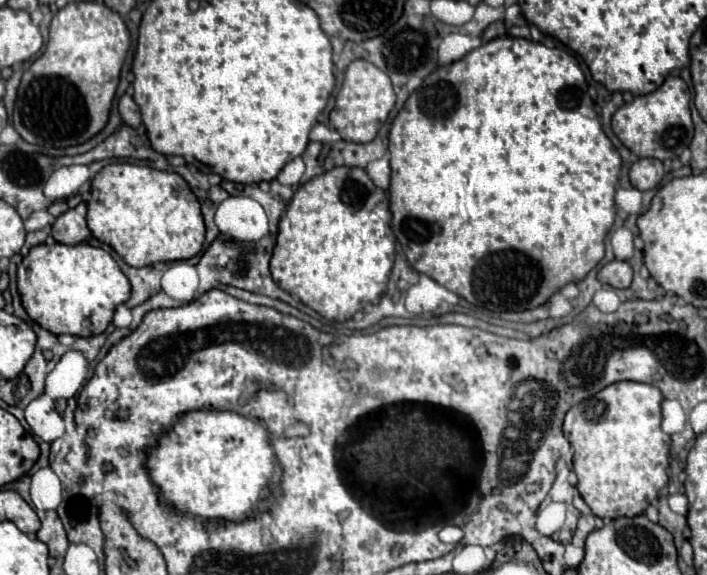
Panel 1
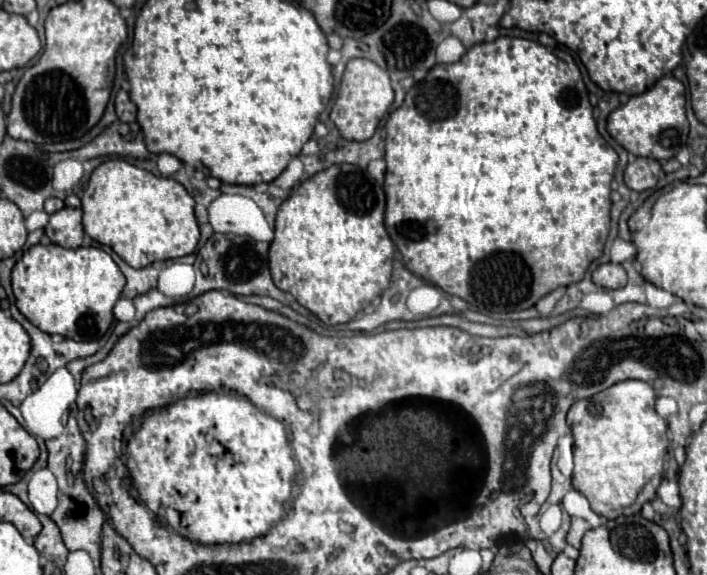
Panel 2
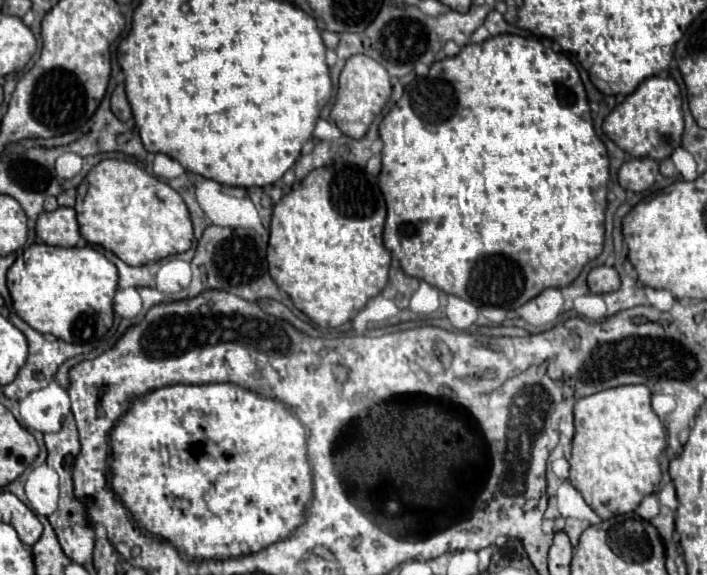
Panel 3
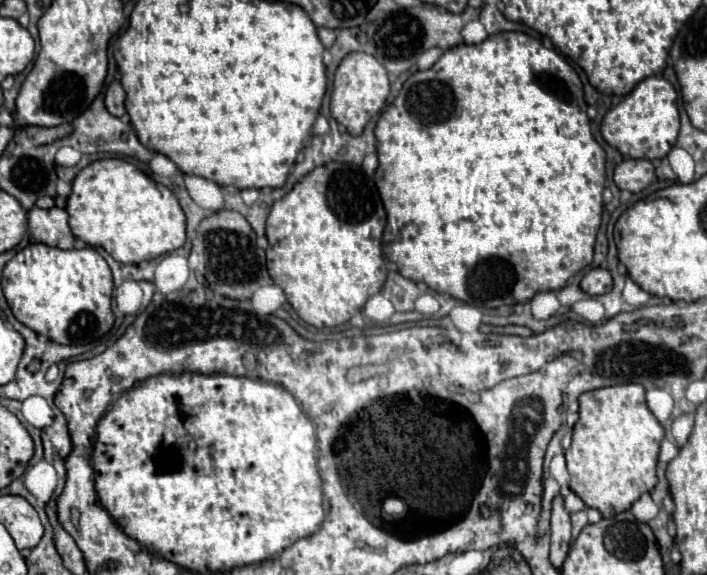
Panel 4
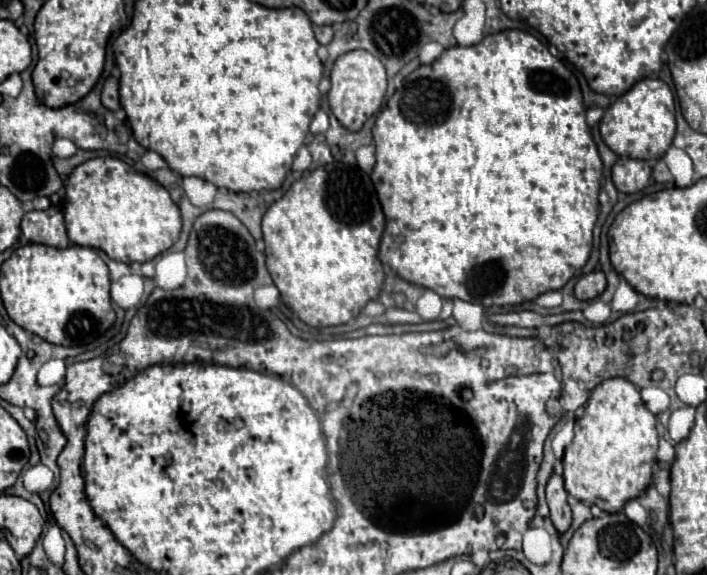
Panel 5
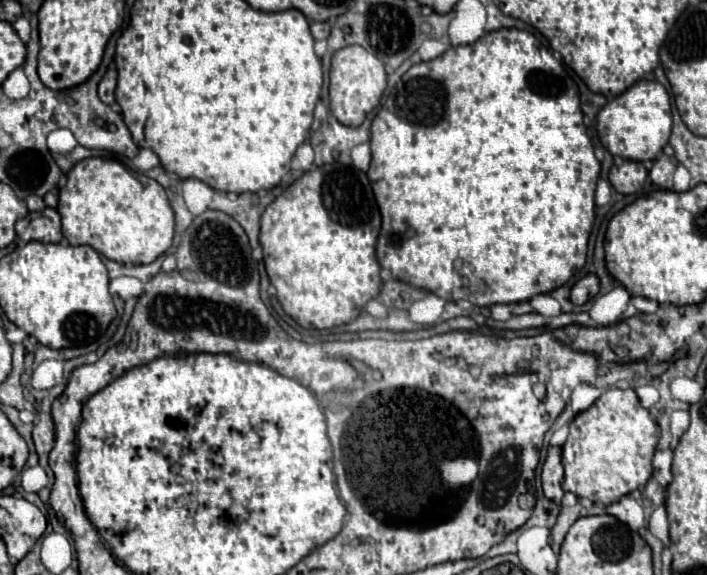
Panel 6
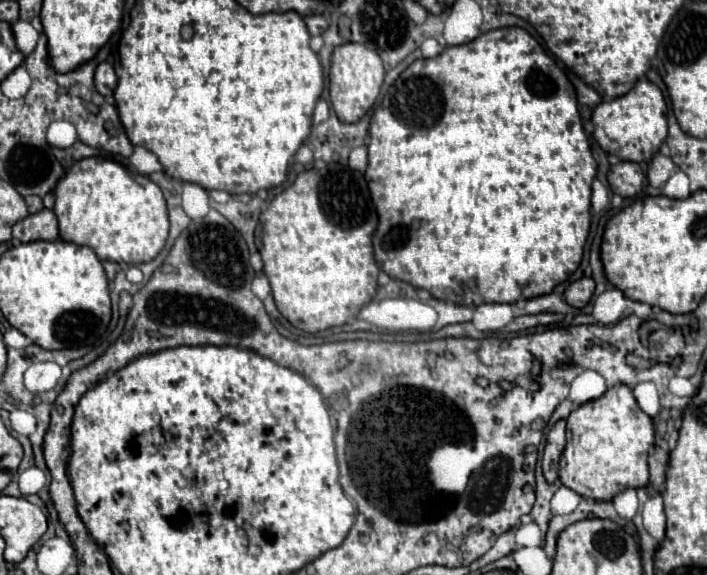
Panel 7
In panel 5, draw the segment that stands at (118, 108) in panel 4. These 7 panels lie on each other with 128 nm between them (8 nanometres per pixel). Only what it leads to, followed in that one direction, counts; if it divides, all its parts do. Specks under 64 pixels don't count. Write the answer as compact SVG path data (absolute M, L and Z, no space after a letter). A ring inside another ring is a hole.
M106 78L104 88L102 88L102 104L108 110L118 110L120 102L118 102L118 80L116 78Z

